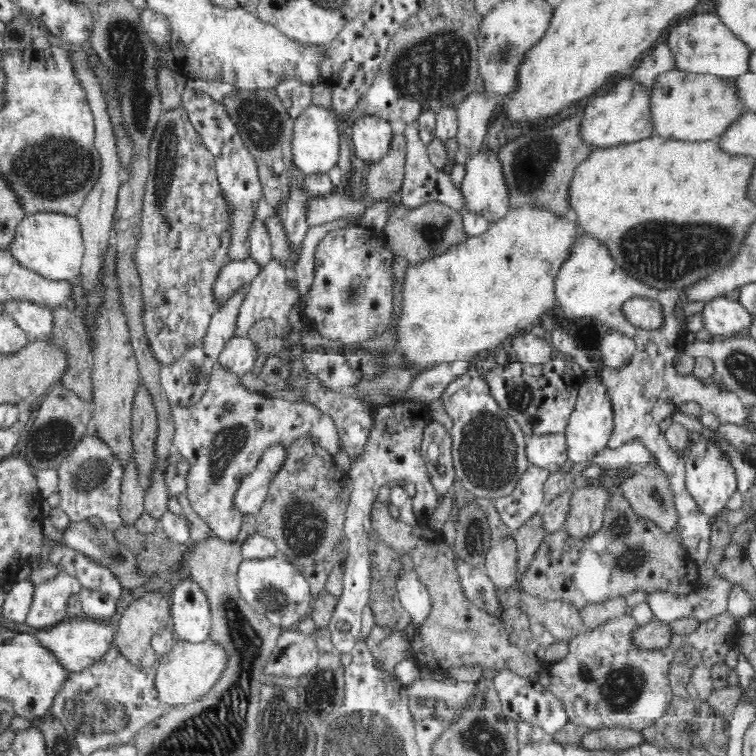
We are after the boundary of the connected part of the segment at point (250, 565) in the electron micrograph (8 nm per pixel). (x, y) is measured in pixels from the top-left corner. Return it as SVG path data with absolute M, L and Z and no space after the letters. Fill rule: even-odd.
M281 555L272 560L244 560L239 568L237 585L248 605L280 630L294 629L296 622L309 615L315 599L302 571Z

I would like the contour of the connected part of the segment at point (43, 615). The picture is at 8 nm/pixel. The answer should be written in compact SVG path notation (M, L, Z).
M61 571L54 578L44 580L44 582L37 582L36 590L34 592L33 606L28 614L26 623L30 627L34 627L37 630L48 629L54 627L60 622L63 622L64 618L68 616L68 600L72 594L79 594L82 589L81 584L68 573Z

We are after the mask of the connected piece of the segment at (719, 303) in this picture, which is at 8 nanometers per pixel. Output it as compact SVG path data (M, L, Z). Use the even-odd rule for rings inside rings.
M730 295L714 297L707 301L702 312L703 326L713 338L719 339L748 332L754 319L754 313Z

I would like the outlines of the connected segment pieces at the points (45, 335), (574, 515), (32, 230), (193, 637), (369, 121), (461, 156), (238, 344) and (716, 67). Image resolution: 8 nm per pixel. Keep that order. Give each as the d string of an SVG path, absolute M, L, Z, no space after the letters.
M6 301L6 313L27 334L29 342L49 343L54 332L54 314L28 301Z
M592 482L584 488L574 488L569 513L562 524L563 532L574 540L588 540L603 526L608 492Z
M59 213L26 216L16 230L10 251L19 262L37 274L52 280L77 281L83 262L80 225L75 217Z
M190 577L181 580L172 590L171 618L178 640L198 645L209 639L211 613L208 601Z
M366 115L356 120L351 137L356 157L373 164L384 161L390 155L395 140L390 121L376 115Z
M468 96L456 109L456 142L458 143L456 162L465 166L470 158L479 154L490 142L487 128L494 110L494 99L493 96L491 98Z
M247 338L230 339L217 358L219 370L240 378L253 367L258 354L254 344Z
M702 14L683 20L674 26L664 38L676 53L678 68L693 73L713 74L717 78L735 80L750 72L751 48L738 38L730 27L714 14Z

